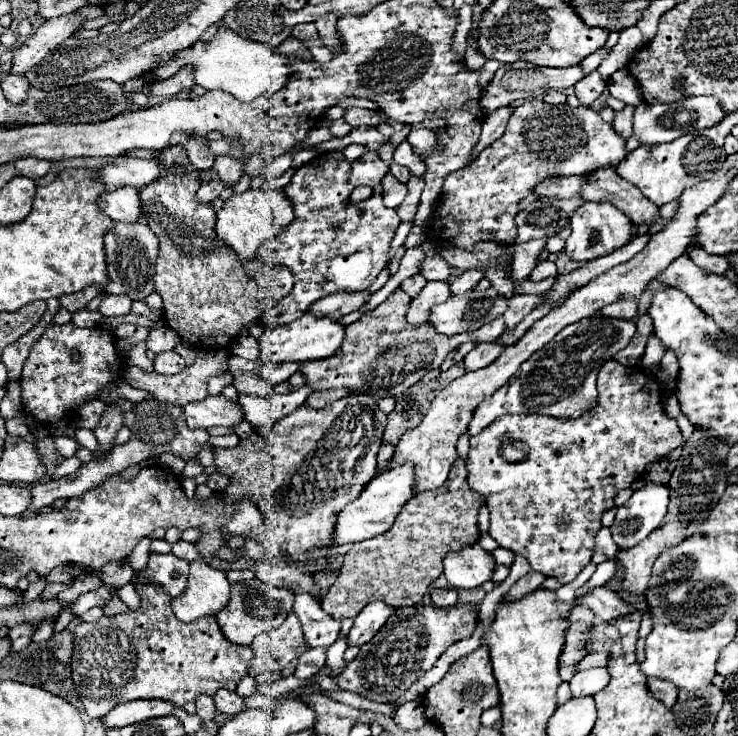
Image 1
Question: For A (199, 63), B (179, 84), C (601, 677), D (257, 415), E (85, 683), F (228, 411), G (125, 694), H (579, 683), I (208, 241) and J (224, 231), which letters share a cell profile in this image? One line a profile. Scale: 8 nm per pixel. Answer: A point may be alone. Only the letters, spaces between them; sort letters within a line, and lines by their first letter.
A
B
C H
D
E G
F
I
J

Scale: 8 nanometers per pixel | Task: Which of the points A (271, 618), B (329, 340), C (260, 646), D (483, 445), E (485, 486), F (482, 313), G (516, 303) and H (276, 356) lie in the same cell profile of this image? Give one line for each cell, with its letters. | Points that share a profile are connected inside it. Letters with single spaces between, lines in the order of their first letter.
A
B H
C
D E
F
G

